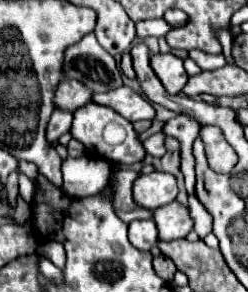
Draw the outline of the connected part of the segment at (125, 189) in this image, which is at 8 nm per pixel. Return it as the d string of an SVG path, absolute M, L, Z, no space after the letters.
M121 169L111 187L111 199L113 199L115 213L119 213L119 219L125 223L131 223L135 219L151 219L153 217L153 213L149 209L135 205L135 201L131 197L131 185L133 185L135 177L139 177L137 171Z

